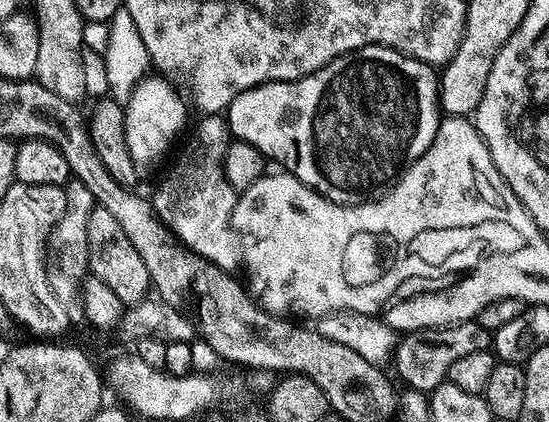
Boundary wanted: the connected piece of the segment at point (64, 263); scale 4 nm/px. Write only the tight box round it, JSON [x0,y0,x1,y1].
[45,179,95,322]

